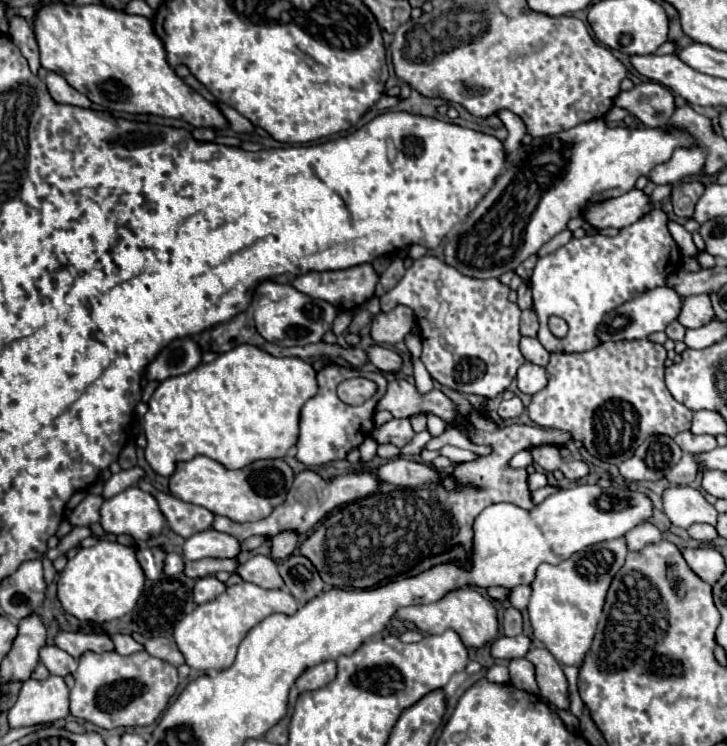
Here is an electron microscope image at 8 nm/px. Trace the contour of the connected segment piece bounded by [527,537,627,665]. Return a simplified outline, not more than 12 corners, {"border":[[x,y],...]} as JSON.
{"border":[[625,537],[541,563],[527,611],[559,663],[583,663]]}

